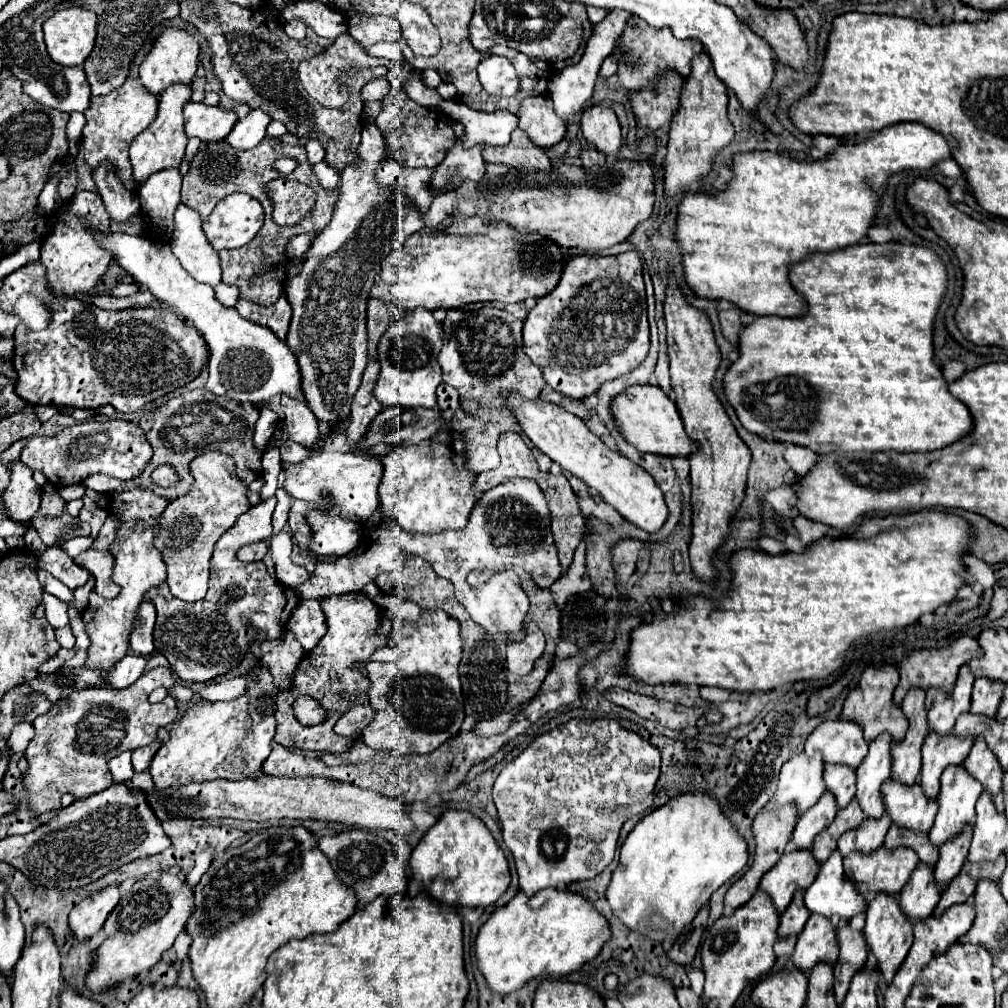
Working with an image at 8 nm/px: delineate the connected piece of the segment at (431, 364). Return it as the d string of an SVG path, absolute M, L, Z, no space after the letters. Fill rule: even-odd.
M415 309L401 321L393 323L379 341L381 373L375 387L375 397L383 407L435 407L437 387L441 385L441 367L437 363L443 347L443 325L433 319L431 311Z

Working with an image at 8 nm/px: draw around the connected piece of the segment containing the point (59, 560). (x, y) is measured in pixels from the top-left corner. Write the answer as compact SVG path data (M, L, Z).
M59 543L47 547L47 551L41 555L41 569L49 571L55 579L59 579L69 589L77 589L85 585L87 579L91 577L89 571L75 565L75 561L59 549Z

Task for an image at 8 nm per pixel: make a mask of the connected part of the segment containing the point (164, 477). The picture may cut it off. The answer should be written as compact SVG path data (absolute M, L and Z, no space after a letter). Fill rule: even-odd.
M161 465L161 467L157 467L157 469L153 471L153 481L155 481L157 485L161 485L161 487L173 487L173 485L177 485L177 475L175 475L173 467Z

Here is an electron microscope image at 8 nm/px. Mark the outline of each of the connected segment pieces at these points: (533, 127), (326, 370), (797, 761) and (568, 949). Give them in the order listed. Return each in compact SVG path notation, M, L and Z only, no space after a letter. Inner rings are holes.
M547 91L535 97L525 97L517 111L517 119L519 129L523 129L531 141L543 149L557 145L567 133L567 123L555 113Z
M375 123L363 129L357 157L357 165L347 165L341 171L339 201L333 219L305 253L301 275L293 279L293 301L289 301L293 319L285 343L297 357L305 401L315 417L325 423L339 423L351 413L351 401L367 365L367 299L381 263L393 251L395 243L401 243L407 235L423 227L439 225L451 215L455 197L453 191L443 191L443 197L439 193L425 215L399 189L381 187L375 181L375 169L389 159L389 151L385 147L385 135ZM311 279L313 303L307 303Z
M795 753L783 767L779 775L779 787L773 797L775 805L797 803L799 815L805 813L817 799L825 793L823 781L823 759L821 753L807 757L805 753Z
M541 889L535 897L519 891L507 905L497 907L481 925L475 947L477 963L495 993L517 991L533 977L561 977L593 961L609 941L607 919L579 893L567 889Z

